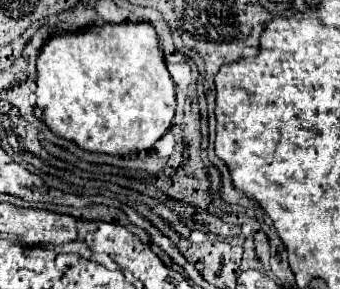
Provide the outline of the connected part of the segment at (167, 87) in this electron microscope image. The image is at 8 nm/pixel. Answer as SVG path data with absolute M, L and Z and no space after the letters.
M103 23L103 25L95 25L95 29L85 29L85 31L79 31L79 33L57 33L41 49L37 65L39 65L37 67L39 77L37 77L37 91L35 91L35 95L37 95L37 107L43 109L43 121L45 121L45 125L55 135L73 141L83 151L107 153L107 155L129 155L129 153L135 153L135 151L149 151L163 137L163 133L173 123L175 107L177 107L175 83L173 83L173 79L171 79L171 75L169 75L169 71L165 67L157 33L155 33L155 29L149 23L119 23L119 25Z

